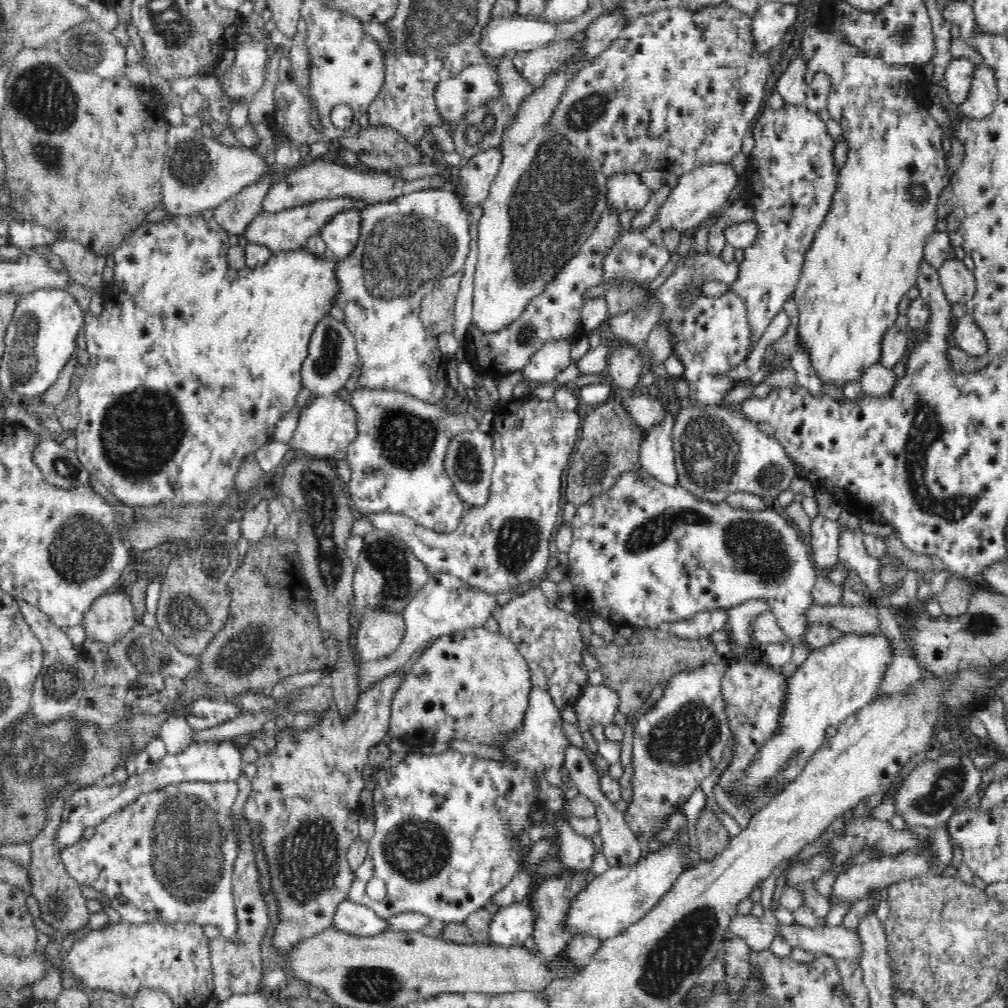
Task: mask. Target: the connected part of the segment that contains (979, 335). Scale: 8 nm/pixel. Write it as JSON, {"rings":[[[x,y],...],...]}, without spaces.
{"rings":[[[968,314],[958,318],[951,338],[955,346],[960,347],[971,357],[990,354],[988,350],[988,339],[986,339],[984,331],[982,331],[982,328]]]}

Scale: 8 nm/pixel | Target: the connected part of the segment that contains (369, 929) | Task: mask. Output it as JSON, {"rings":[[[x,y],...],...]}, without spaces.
{"rings":[[[349,898],[338,904],[333,912],[332,926],[355,936],[376,936],[388,928],[385,919],[380,918],[371,908]]]}

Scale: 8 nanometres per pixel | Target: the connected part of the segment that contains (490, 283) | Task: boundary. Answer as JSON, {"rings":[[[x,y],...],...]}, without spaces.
{"rings":[[[614,8],[596,16],[586,26],[586,30],[580,32],[577,37],[580,42],[578,46],[580,52],[568,58],[568,62],[564,62],[564,65],[558,65],[541,80],[539,85],[533,87],[519,102],[518,112],[512,118],[512,124],[508,124],[501,133],[500,164],[490,185],[488,196],[480,203],[482,217],[475,226],[478,233],[478,256],[473,283],[472,319],[484,331],[495,333],[500,327],[511,323],[526,303],[533,296],[540,294],[544,283],[548,282],[587,240],[593,226],[600,218],[600,213],[606,208],[607,176],[597,173],[578,147],[553,128],[553,119],[570,80],[578,74],[578,70],[592,65],[595,59],[608,50],[620,38],[620,34],[627,26],[627,14],[623,14],[623,8]]]}

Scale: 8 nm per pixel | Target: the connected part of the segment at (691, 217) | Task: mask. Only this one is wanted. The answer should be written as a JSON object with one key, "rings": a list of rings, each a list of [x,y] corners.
{"rings":[[[730,162],[700,166],[683,174],[677,185],[669,190],[668,198],[655,210],[651,221],[644,225],[639,233],[650,242],[662,245],[664,232],[698,227],[714,210],[724,205],[738,178]]]}

